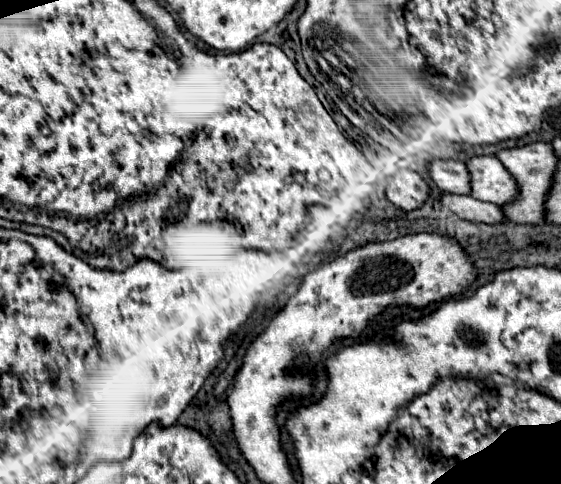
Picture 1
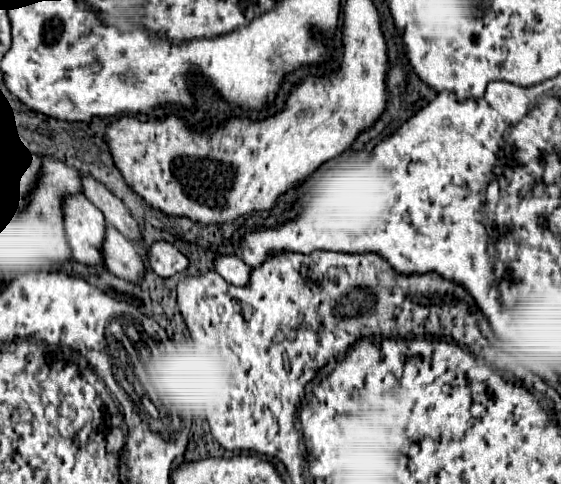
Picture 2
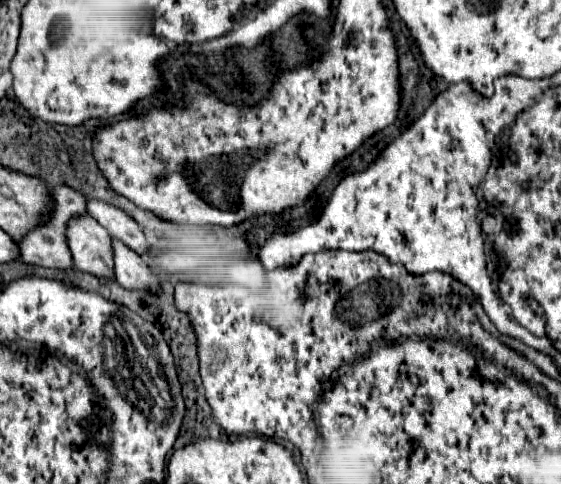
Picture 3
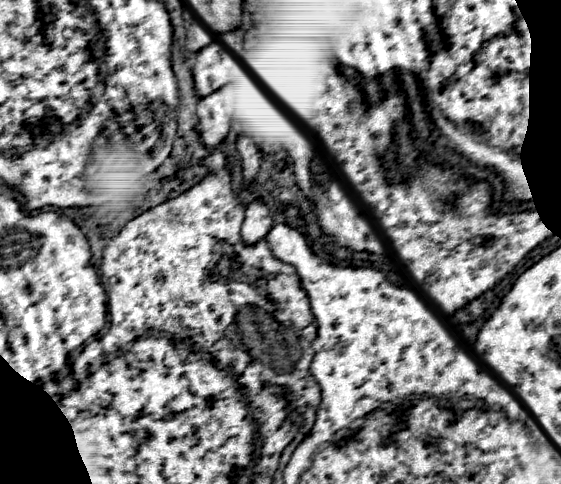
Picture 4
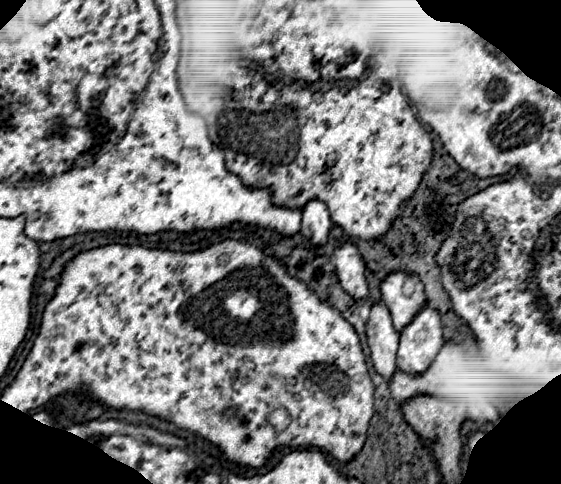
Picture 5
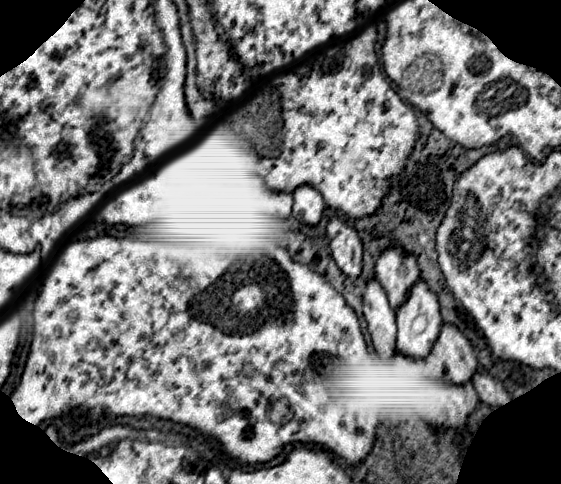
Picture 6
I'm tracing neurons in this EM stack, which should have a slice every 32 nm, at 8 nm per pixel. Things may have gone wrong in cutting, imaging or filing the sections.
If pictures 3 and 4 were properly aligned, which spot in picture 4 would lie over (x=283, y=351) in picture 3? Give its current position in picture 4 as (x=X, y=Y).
(x=191, y=277)

